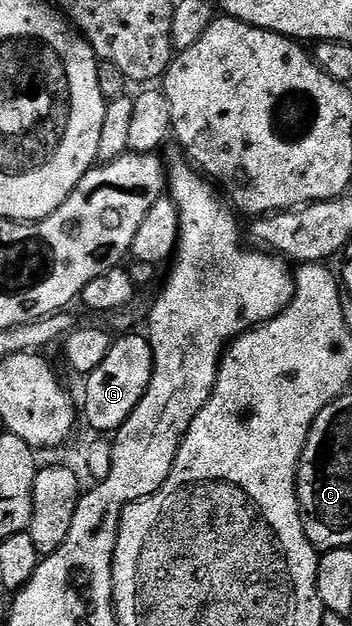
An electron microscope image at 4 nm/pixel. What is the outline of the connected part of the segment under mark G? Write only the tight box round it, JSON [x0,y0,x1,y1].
[82,333,152,436]

